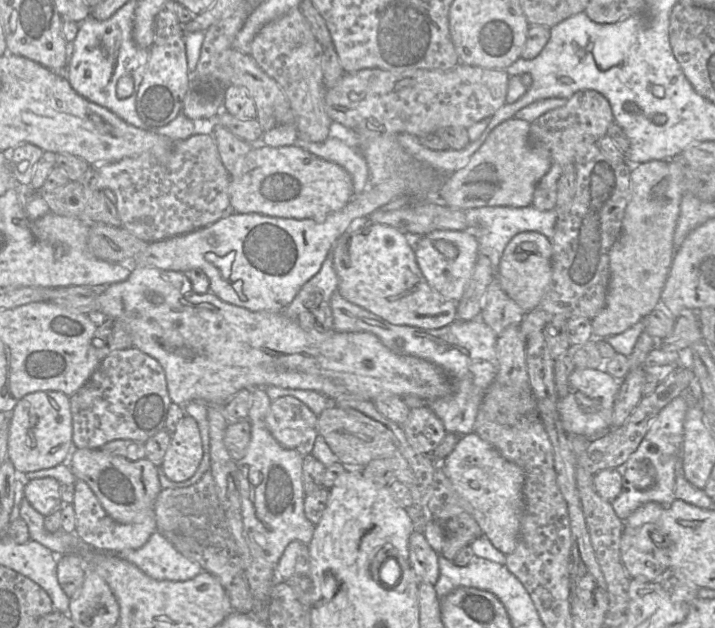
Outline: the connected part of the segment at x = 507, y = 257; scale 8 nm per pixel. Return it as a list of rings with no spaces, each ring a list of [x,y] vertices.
[[[534,231],[515,235],[504,249],[495,277],[499,278],[505,293],[526,313],[540,303],[548,288],[552,274],[551,258],[551,241],[543,234]]]

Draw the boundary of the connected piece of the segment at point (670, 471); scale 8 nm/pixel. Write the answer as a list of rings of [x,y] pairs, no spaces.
[[[684,393],[670,401],[652,420],[637,449],[625,463],[617,467],[622,476],[620,494],[610,502],[615,514],[623,521],[648,502],[672,503],[675,497],[676,465],[681,460],[684,440],[684,421],[688,404]]]

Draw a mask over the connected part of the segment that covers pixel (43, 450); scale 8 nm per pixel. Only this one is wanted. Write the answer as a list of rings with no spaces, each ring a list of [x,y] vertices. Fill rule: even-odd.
[[[37,391],[25,395],[18,401],[9,415],[8,459],[19,475],[68,463],[72,451],[72,414],[69,396],[60,391]],[[33,415],[37,417],[37,422],[30,427],[29,418]]]

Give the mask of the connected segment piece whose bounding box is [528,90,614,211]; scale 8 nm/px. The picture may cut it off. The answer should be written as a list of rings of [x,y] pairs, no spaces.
[[[579,90],[569,97],[566,103],[560,107],[554,108],[540,115],[530,123],[528,140],[533,146],[541,146],[547,149],[551,155],[551,165],[548,171],[540,178],[535,186],[531,205],[541,211],[554,209],[557,197],[557,181],[568,164],[573,164],[577,154],[585,152],[591,144],[606,135],[607,129],[614,122],[612,110],[607,99],[595,90]]]

